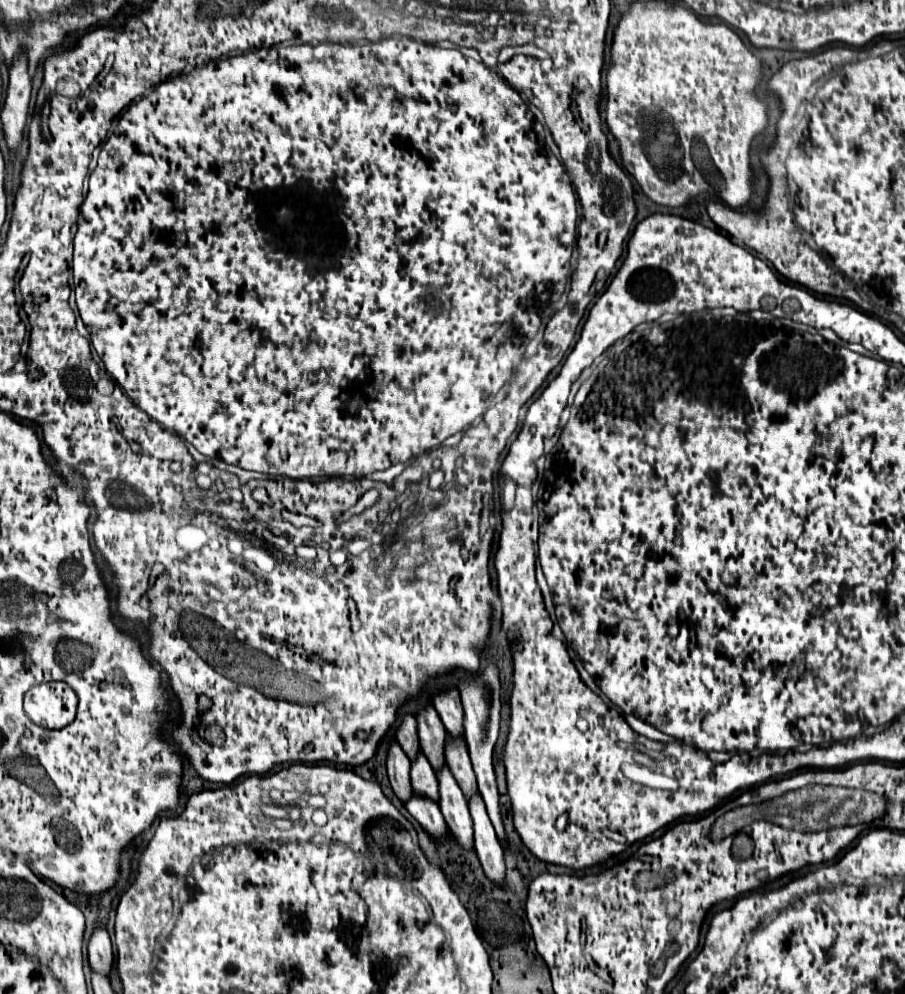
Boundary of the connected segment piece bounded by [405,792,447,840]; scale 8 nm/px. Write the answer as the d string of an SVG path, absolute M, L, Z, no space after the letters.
M411 792L411 798L405 802L405 808L417 822L437 840L447 836L447 824L439 812L439 806L431 798L423 798L417 792Z

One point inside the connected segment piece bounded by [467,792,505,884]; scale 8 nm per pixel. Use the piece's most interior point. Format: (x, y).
(487, 845)

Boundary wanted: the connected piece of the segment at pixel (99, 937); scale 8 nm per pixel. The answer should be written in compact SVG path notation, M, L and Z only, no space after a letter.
M97 922L93 928L93 934L87 942L87 952L89 952L91 968L107 976L111 970L111 964L113 964L113 952L111 952L109 934L101 922Z

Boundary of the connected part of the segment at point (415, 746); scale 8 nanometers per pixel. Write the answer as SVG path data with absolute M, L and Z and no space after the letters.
M405 714L401 724L397 726L397 742L401 744L403 752L413 760L419 750L419 738L417 738L417 722L411 714Z

